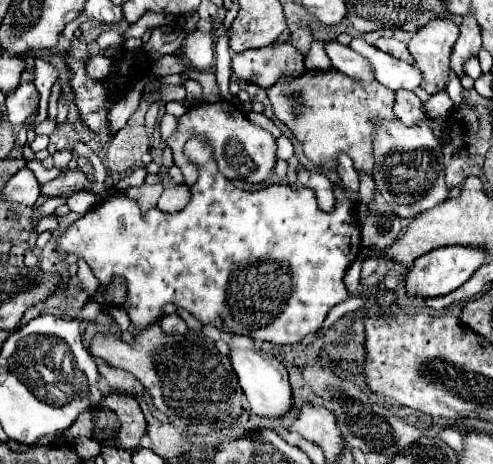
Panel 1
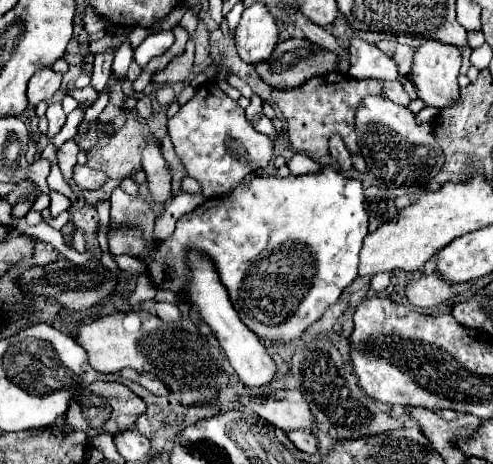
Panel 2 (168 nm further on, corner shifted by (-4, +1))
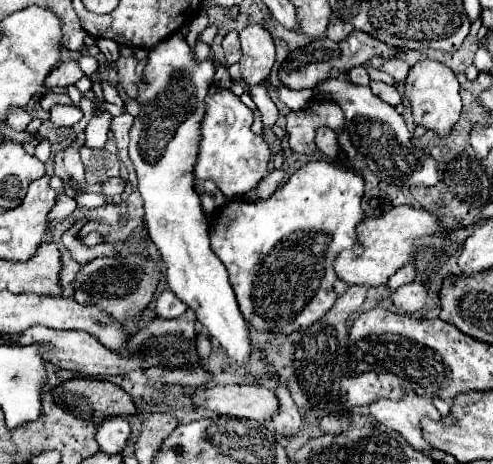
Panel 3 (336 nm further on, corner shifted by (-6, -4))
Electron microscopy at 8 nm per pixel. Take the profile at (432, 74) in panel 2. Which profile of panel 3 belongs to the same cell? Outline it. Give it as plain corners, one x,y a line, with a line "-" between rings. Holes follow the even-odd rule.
421,60
417,62
405,80
405,98
411,102
415,124
425,126
427,130
435,130
441,136
447,136
453,124
461,114
461,96
459,96
459,80
455,72
439,60

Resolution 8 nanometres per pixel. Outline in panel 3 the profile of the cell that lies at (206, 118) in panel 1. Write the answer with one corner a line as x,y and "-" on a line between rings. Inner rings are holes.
211,84
205,98
205,116
201,120
195,178
213,180
227,200
247,194
263,176
267,176
271,150
263,136
251,132
251,124
253,112
233,92
221,88
219,84

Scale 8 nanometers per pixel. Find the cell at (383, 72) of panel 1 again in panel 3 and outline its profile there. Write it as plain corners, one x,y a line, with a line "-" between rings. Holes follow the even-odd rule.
357,66
353,70
349,70
349,80
353,84
359,84
359,86
367,86
369,84
369,74
365,70
365,66

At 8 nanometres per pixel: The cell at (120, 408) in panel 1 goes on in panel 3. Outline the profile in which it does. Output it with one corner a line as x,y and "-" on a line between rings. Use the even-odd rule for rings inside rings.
77,378
55,386
53,396
59,406
67,408
81,420
91,420
95,426
99,426
103,418
137,412
131,396
111,382

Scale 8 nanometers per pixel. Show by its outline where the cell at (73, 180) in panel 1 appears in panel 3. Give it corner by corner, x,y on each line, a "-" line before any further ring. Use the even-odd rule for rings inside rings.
109,178
101,184
101,190
105,196
115,196
115,194
121,194
125,188
125,182
121,178

